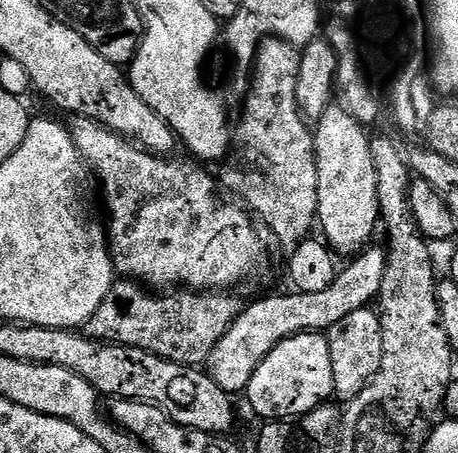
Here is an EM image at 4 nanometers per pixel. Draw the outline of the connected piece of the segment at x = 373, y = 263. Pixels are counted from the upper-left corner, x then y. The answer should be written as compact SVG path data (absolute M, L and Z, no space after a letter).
M367 248L351 260L351 265L341 270L338 278L325 291L300 293L289 291L279 297L266 297L245 306L242 314L228 327L224 339L212 347L208 362L210 378L226 393L245 394L252 375L260 363L284 339L297 333L321 333L328 331L340 319L352 315L352 311L367 308L377 298L380 283L384 279L387 250Z

